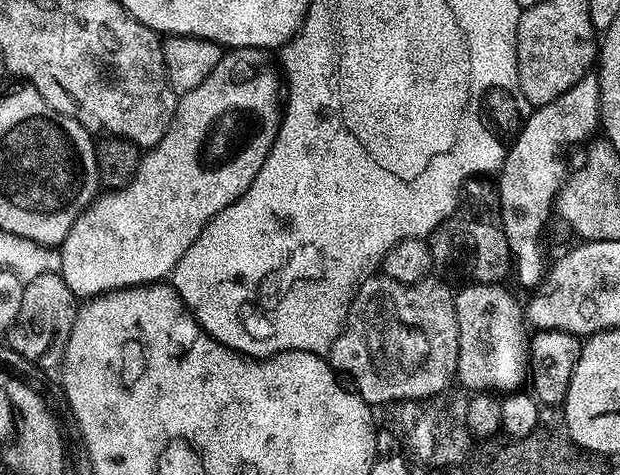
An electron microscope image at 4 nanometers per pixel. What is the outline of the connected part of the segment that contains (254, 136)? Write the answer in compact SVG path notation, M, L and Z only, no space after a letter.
M236 47L227 50L222 56L220 65L216 65L216 69L212 69L212 73L208 73L208 77L204 77L204 81L200 81L200 85L196 85L196 89L181 92L172 125L157 146L149 148L143 154L134 180L119 191L107 190L105 193L99 194L98 198L87 208L85 214L76 221L76 225L70 230L65 242L60 245L62 256L60 274L68 285L68 289L72 289L72 293L79 300L89 301L97 296L106 295L109 291L123 291L125 287L145 287L148 283L165 280L173 272L180 257L184 257L184 253L188 253L188 245L192 245L192 241L196 241L196 237L200 237L204 225L208 225L208 221L212 221L212 217L216 217L216 213L220 213L220 209L232 205L232 201L236 201L246 192L248 185L252 185L256 173L260 173L260 165L264 165L264 157L268 157L268 153L272 149L272 141L278 135L278 126L282 124L284 110L283 104L280 102L280 71L275 60L274 63L270 60L270 55L269 50L261 47Z

